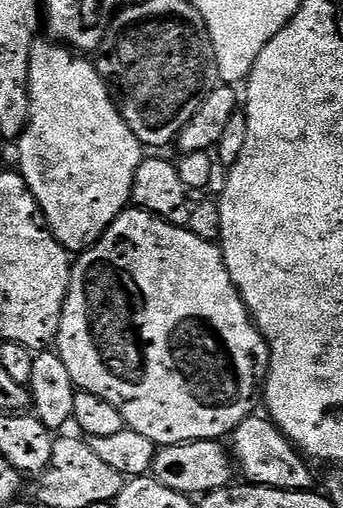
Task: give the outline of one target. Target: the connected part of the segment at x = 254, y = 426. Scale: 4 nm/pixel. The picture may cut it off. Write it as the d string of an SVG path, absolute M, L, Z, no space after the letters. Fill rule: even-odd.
M250 413L230 436L230 451L235 466L249 484L277 488L279 491L308 491L315 488L311 464L299 453L280 428L263 414Z

